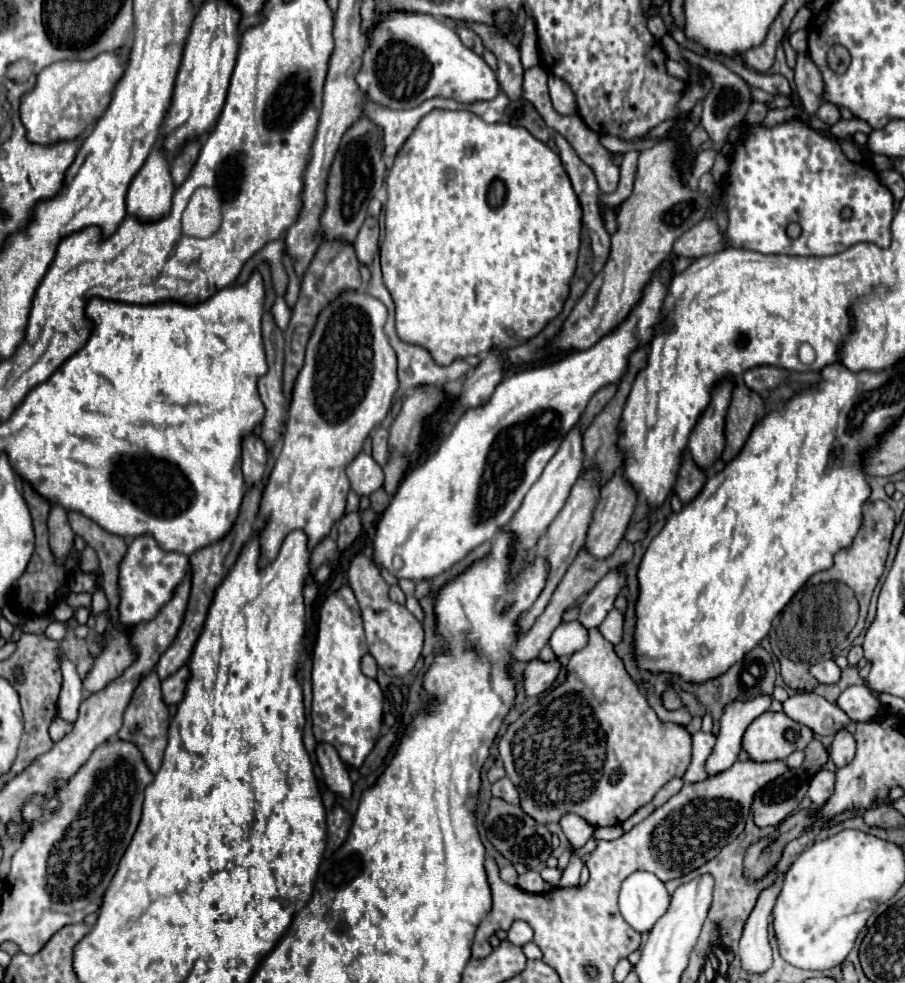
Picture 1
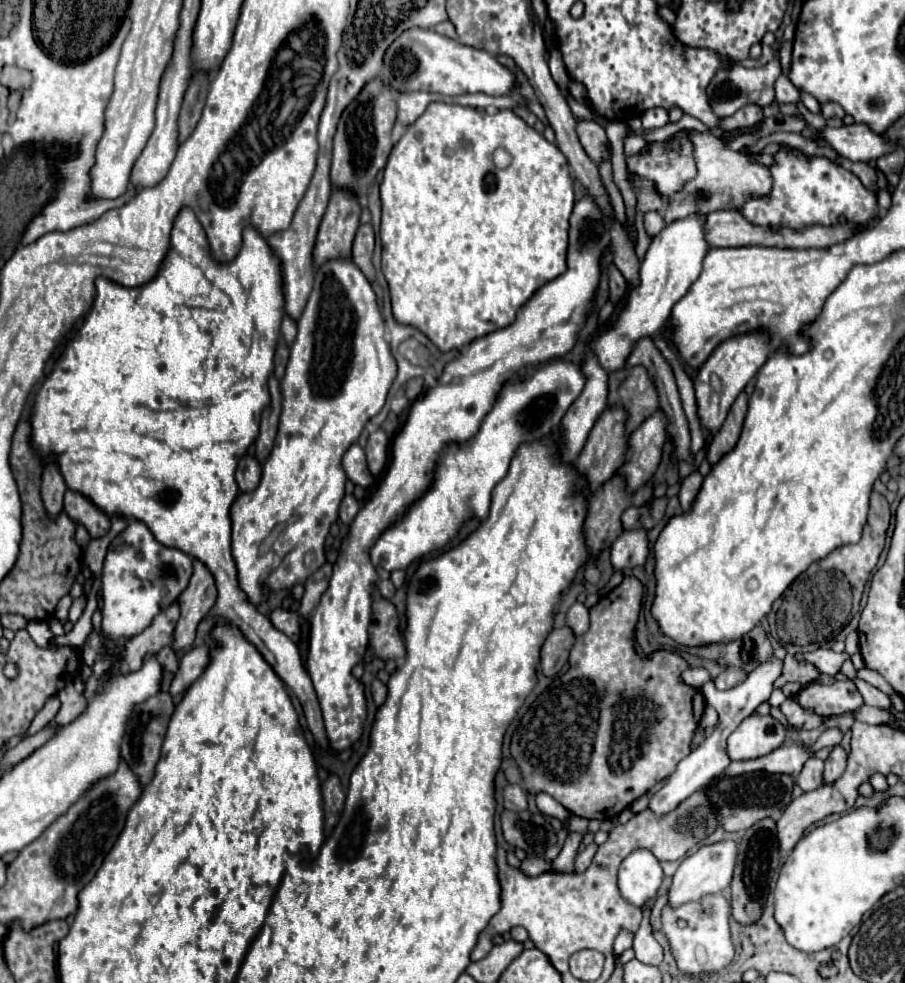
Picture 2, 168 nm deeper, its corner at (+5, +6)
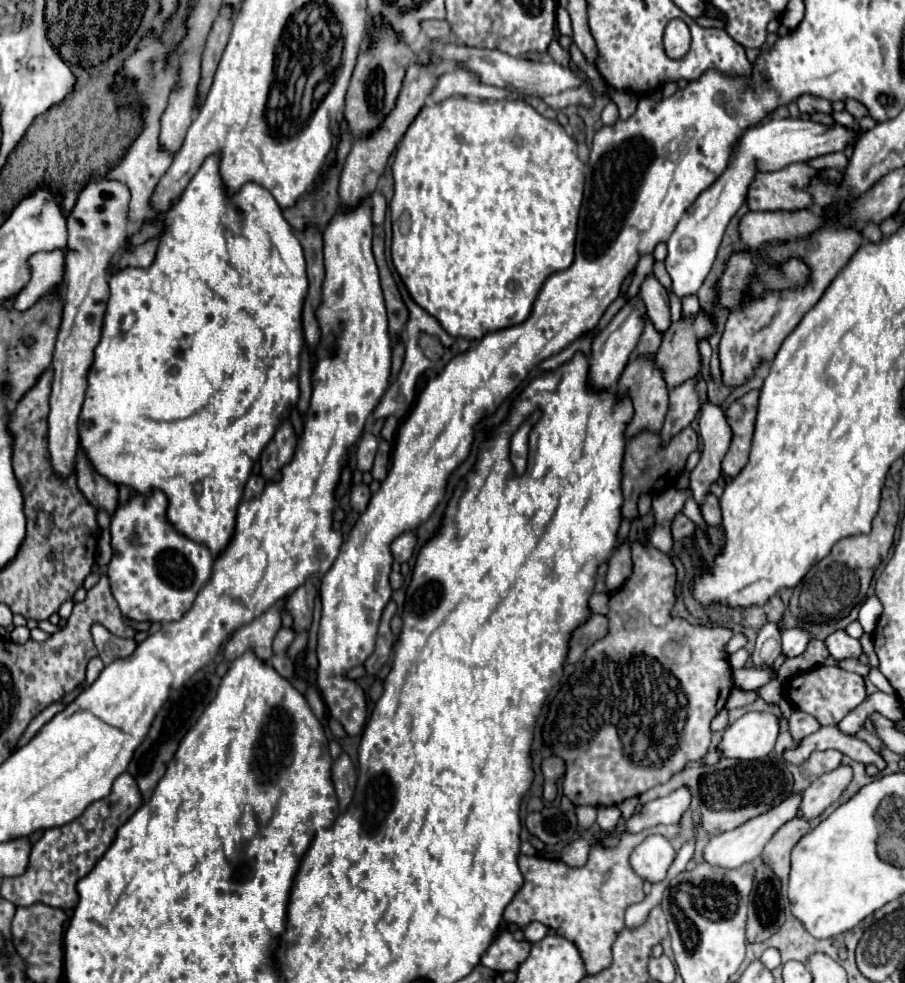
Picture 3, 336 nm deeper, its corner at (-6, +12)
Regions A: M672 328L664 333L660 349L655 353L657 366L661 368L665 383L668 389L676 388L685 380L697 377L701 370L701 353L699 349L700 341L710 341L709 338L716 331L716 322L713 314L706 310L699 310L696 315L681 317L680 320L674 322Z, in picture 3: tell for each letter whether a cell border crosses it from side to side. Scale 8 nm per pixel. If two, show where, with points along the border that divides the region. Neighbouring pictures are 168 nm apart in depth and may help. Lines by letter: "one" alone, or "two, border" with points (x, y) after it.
A: one

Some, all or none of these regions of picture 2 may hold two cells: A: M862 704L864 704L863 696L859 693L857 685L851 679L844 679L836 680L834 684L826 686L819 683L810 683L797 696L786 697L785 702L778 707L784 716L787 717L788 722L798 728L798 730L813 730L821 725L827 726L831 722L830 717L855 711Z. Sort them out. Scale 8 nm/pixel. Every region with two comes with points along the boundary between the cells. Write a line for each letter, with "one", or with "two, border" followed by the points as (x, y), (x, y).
A: two, border (795, 696), (806, 708), (829, 717)

